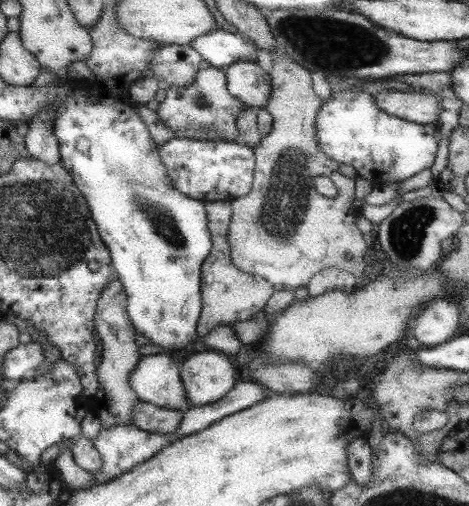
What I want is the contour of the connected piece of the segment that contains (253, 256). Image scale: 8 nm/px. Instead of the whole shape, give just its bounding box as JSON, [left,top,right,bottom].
[229,48,372,292]

